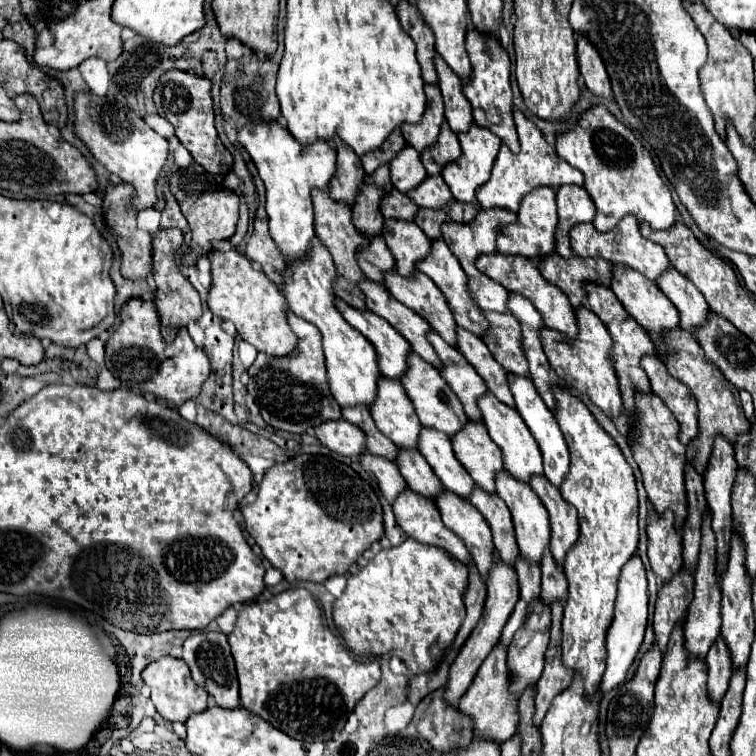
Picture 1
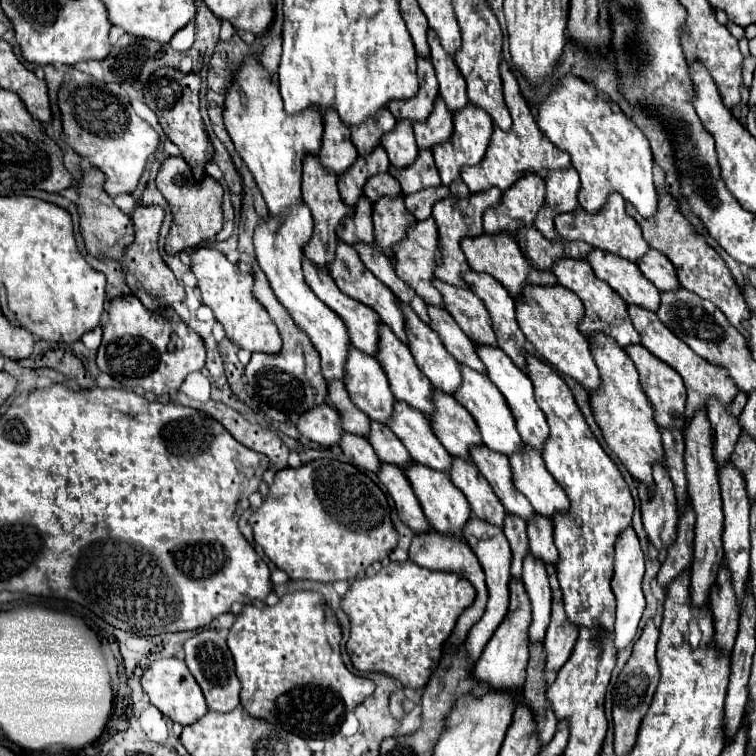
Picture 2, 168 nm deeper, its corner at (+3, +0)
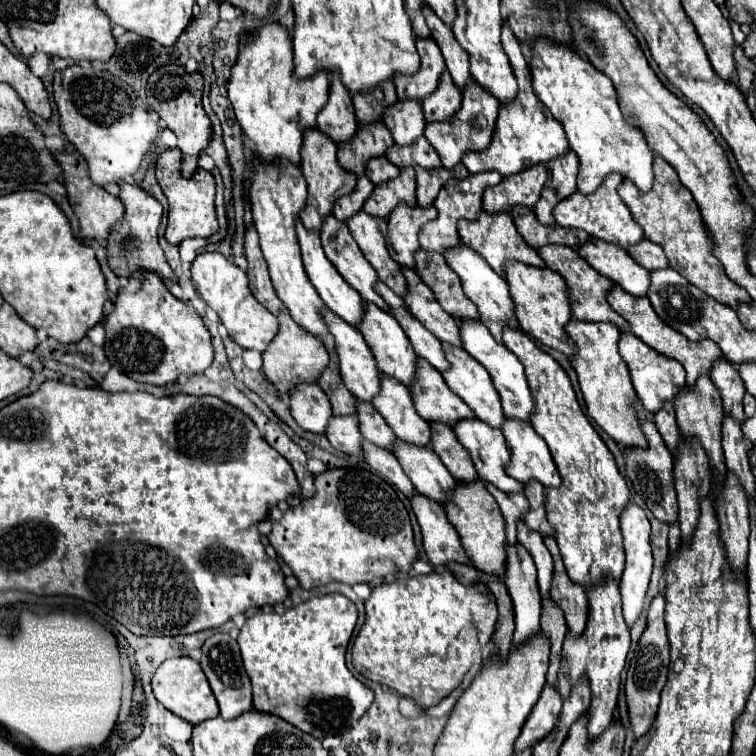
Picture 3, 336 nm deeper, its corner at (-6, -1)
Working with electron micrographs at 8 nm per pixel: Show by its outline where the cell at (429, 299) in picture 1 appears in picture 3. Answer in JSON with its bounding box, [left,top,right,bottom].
[347,210,409,298]

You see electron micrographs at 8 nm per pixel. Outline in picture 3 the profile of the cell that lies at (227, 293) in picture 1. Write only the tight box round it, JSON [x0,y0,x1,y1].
[191,252,277,352]

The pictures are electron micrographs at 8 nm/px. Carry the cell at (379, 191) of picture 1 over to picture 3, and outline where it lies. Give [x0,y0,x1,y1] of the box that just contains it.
[337,122,393,176]

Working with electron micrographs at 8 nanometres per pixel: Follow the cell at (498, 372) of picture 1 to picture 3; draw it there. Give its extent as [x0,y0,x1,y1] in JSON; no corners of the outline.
[403,268,463,346]

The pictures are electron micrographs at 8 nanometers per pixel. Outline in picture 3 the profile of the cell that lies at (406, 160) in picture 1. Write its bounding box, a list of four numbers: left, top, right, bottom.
[383,100,425,146]

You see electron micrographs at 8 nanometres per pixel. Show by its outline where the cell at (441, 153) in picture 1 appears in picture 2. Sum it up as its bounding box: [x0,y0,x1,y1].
[414,95,452,149]

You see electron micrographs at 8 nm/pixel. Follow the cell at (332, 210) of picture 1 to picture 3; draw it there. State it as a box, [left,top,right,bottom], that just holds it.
[301,128,357,234]

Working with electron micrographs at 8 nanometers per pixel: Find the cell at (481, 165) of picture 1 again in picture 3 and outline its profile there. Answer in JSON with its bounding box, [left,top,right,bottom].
[425,80,501,170]

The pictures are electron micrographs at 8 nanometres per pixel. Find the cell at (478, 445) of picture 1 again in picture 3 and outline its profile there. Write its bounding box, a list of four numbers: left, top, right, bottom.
[411,358,475,428]

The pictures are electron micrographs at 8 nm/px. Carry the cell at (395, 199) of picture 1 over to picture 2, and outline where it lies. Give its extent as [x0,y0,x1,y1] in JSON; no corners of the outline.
[364,173,400,201]

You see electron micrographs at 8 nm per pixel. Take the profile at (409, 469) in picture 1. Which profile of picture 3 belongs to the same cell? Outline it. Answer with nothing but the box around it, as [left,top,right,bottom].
[357,402,397,450]

